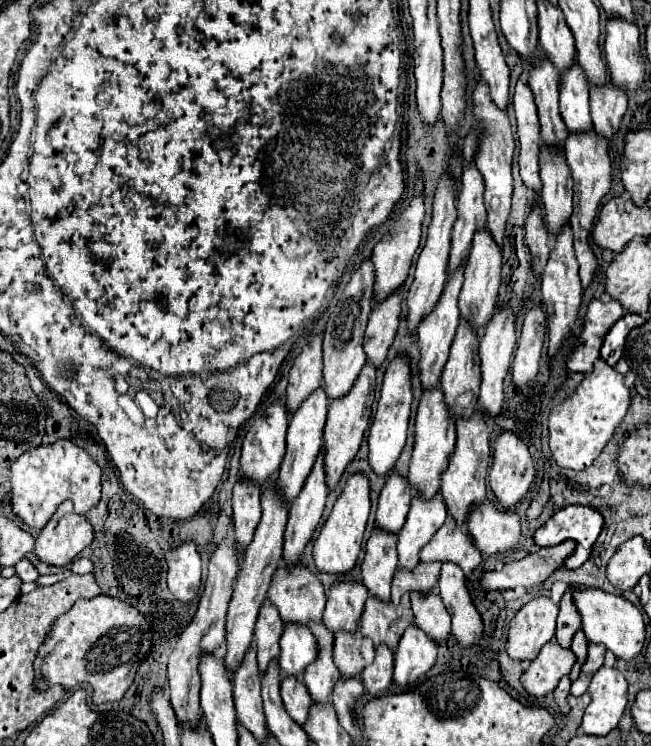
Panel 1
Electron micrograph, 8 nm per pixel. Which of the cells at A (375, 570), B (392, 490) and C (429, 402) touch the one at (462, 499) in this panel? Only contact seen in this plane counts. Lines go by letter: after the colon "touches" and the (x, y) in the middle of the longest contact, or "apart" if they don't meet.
A: apart
B: apart
C: touches (450, 456)

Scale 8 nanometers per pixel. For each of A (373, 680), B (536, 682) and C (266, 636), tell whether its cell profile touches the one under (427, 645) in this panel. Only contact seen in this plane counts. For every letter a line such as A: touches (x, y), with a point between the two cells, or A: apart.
A: touches (392, 666)
B: apart
C: apart

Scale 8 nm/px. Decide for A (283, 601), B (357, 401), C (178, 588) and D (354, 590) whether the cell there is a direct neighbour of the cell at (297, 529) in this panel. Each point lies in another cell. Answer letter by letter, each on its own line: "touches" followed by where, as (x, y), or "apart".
A: touches (290, 567)
B: touches (324, 470)
C: apart
D: apart

